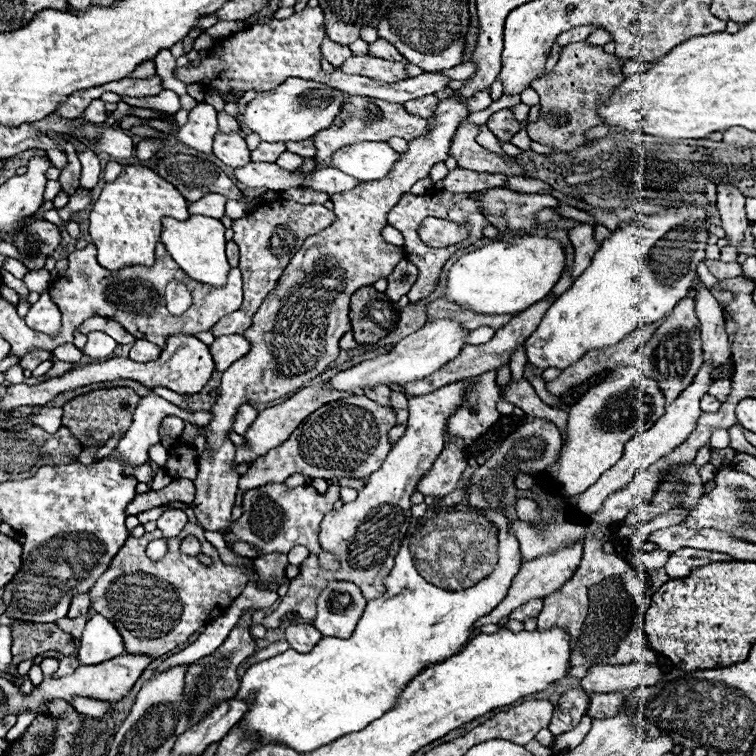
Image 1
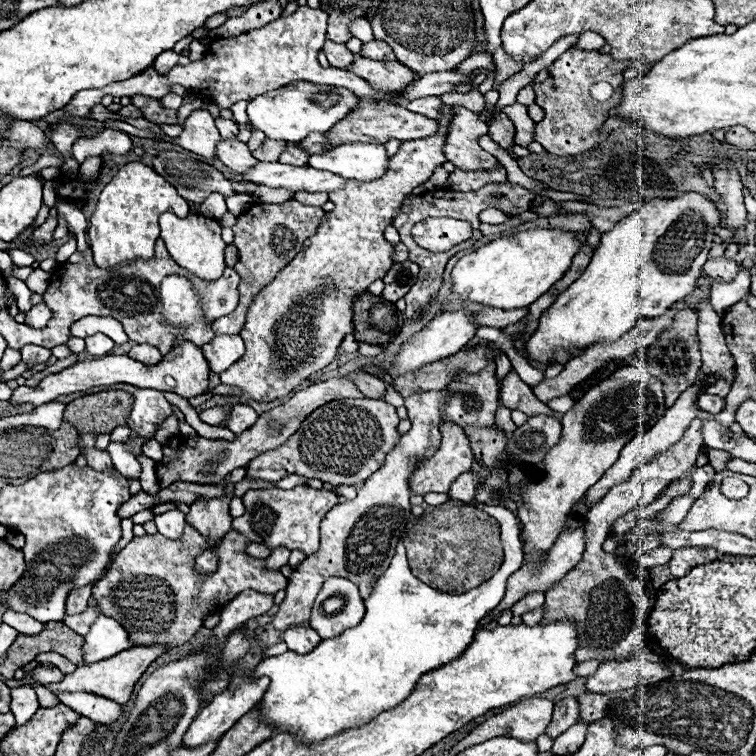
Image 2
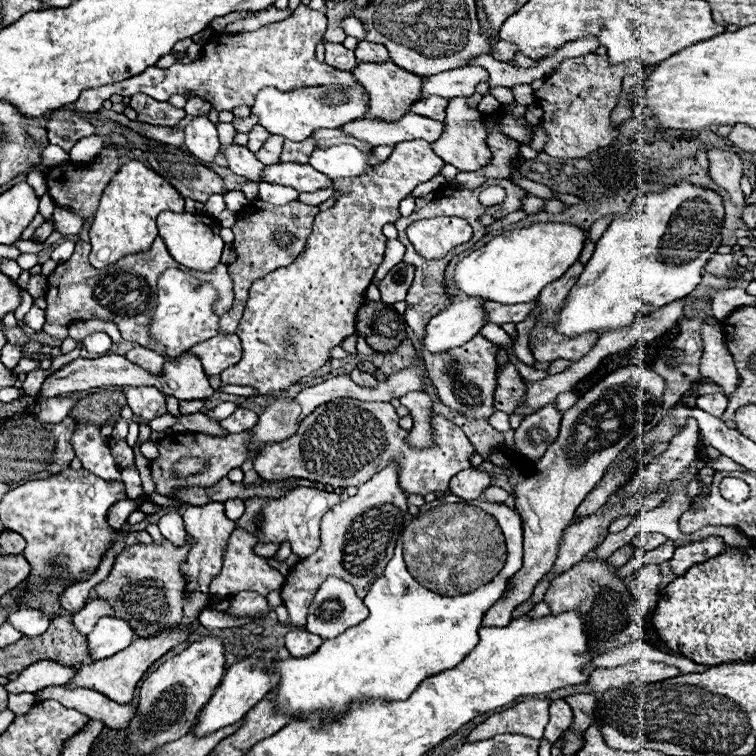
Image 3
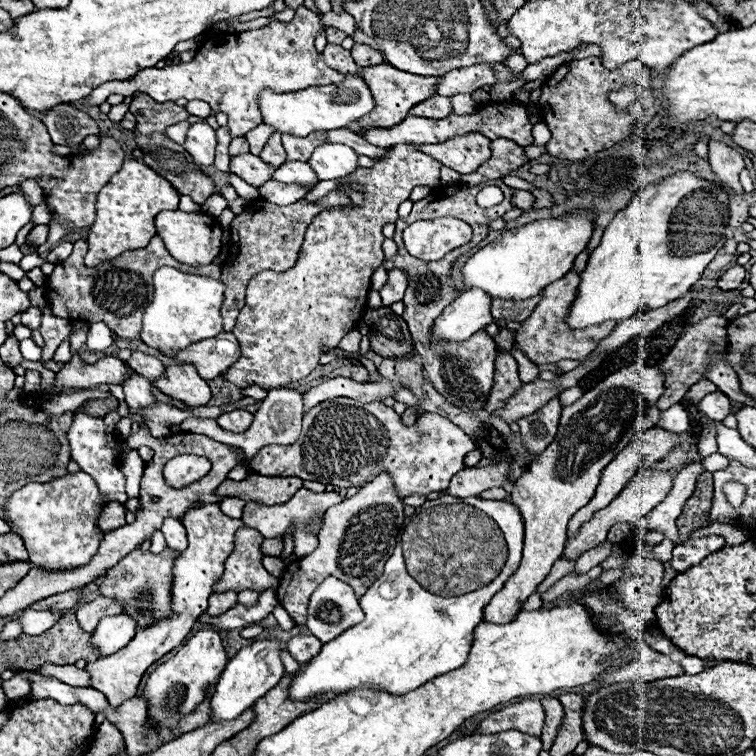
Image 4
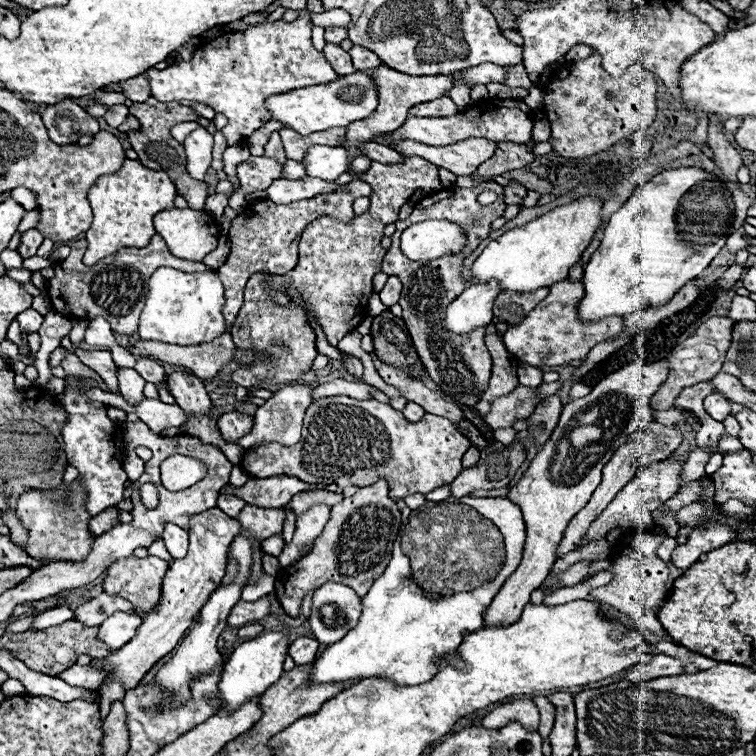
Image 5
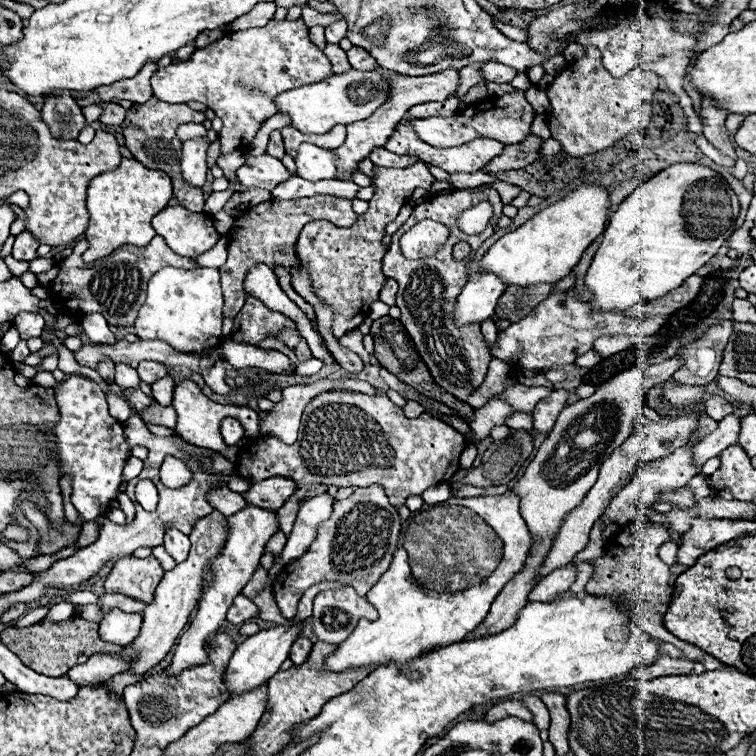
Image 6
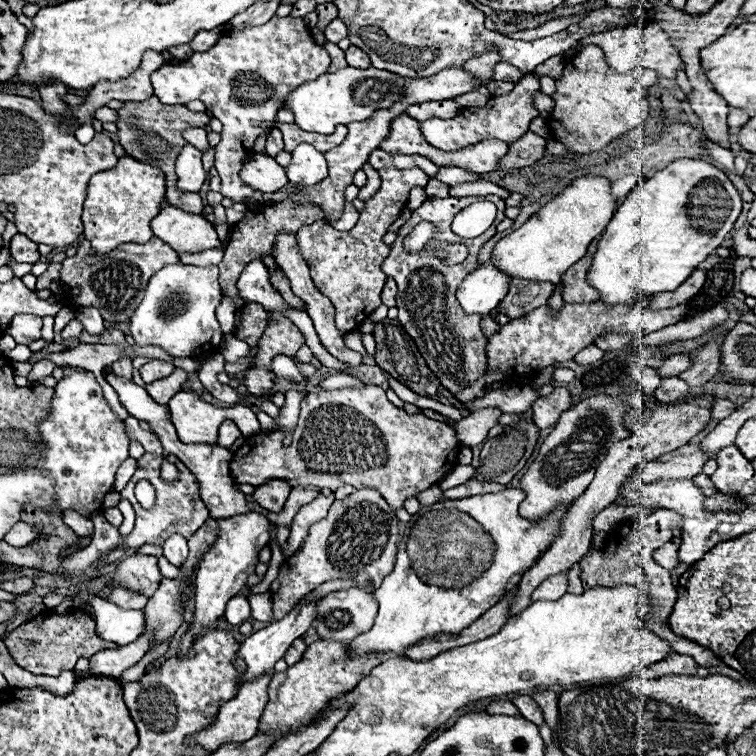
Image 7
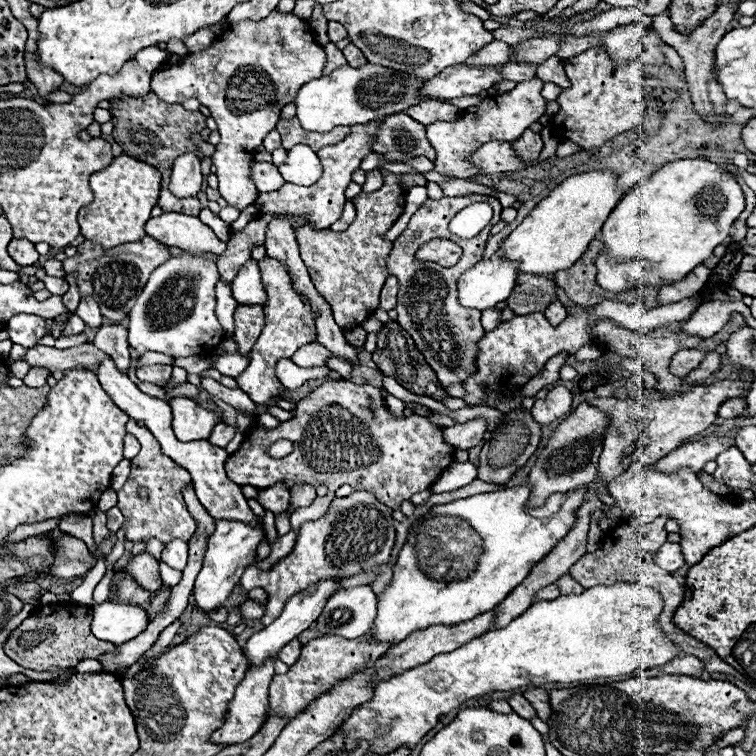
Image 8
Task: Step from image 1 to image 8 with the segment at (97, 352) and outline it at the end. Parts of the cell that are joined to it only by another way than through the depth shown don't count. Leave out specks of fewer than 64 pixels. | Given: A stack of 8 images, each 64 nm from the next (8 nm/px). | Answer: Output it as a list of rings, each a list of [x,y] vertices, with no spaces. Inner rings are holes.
[[[80,300],[80,306],[76,310],[76,314],[86,322],[88,328],[100,328],[102,326],[102,316],[98,310],[98,304],[94,300]]]

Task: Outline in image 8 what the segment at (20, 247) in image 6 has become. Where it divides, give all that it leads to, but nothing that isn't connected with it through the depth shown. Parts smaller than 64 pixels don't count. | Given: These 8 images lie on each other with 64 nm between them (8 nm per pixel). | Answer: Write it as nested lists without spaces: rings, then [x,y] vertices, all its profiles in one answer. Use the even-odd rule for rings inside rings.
[[[14,238],[10,244],[8,244],[8,254],[14,258],[16,264],[20,266],[32,266],[36,264],[38,260],[38,252],[34,248],[32,242],[28,242],[26,238]]]

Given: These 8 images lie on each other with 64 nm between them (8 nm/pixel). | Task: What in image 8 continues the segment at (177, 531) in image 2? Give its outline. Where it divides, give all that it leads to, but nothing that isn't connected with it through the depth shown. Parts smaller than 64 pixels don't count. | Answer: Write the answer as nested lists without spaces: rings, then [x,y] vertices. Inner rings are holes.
[[[184,540],[168,542],[166,548],[162,550],[162,560],[176,570],[184,570],[186,560],[188,560],[188,544]]]

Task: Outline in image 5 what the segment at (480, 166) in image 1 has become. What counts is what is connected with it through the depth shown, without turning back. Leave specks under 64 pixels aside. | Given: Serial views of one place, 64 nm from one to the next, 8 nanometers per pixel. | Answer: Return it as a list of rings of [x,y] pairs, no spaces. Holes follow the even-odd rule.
[[[456,84],[452,88],[452,92],[448,92],[448,96],[456,102],[460,112],[468,112],[472,108],[472,100],[470,100],[470,88],[464,84]],[[466,138],[448,146],[426,146],[414,140],[402,140],[400,144],[392,144],[390,148],[406,156],[424,156],[426,160],[432,160],[432,164],[448,168],[458,176],[470,176],[482,162],[486,162],[494,154],[496,142],[486,138]]]

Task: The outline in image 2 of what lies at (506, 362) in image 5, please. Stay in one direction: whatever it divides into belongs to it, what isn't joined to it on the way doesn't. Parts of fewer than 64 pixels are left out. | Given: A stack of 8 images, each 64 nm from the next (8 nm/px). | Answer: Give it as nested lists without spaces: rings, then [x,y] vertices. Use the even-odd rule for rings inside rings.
[[[510,370],[510,374],[502,380],[500,384],[500,404],[508,406],[510,410],[522,410],[526,416],[538,416],[538,414],[546,414],[546,416],[556,416],[558,422],[562,422],[560,412],[550,410],[544,402],[540,402],[532,388],[528,384],[524,384],[518,374],[514,370]]]

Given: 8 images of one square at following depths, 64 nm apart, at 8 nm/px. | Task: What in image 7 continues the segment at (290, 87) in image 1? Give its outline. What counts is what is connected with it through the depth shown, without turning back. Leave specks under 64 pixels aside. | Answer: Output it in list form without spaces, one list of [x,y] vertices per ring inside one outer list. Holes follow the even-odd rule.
[[[348,66],[298,86],[296,92],[288,94],[282,106],[292,110],[296,124],[302,130],[316,132],[316,134],[330,134],[338,124],[362,122],[370,118],[376,110],[390,108],[400,98],[402,86],[404,86],[404,78],[388,70],[378,70],[378,68],[360,70]]]

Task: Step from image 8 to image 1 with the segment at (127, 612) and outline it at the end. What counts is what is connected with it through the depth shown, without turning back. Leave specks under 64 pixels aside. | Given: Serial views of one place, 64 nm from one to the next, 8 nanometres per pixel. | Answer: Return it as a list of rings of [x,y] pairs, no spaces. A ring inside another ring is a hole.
[[[94,614],[82,632],[80,638],[80,662],[90,666],[90,664],[100,664],[106,660],[112,660],[124,652],[124,644],[120,634],[116,632],[114,624],[108,622],[104,616]]]

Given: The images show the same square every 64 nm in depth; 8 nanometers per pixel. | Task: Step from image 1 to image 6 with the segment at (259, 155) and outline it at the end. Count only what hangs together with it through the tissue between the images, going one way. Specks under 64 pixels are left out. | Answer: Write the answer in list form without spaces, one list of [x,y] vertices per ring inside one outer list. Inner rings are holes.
[[[274,130],[274,132],[270,134],[270,142],[268,142],[266,154],[276,156],[276,158],[282,158],[282,156],[284,156],[284,144],[282,144],[282,136],[280,136],[278,130]]]

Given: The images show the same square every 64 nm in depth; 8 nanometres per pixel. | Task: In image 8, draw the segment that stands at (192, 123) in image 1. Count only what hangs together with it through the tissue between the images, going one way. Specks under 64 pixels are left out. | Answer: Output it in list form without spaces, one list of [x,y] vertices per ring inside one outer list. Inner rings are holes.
[[[186,152],[174,160],[170,190],[176,196],[196,196],[202,186],[200,158],[194,152]]]

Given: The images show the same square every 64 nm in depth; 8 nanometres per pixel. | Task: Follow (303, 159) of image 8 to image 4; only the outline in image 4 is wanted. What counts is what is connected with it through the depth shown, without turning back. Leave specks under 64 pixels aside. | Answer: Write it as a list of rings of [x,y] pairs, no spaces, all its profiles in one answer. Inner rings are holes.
[[[322,144],[308,164],[322,180],[336,180],[358,170],[358,154],[346,144]]]

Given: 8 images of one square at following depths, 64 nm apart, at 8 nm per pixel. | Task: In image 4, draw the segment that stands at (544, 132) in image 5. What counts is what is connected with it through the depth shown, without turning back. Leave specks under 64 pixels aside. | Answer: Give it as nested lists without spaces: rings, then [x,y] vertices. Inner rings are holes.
[[[542,120],[533,125],[532,128],[533,144],[536,146],[544,146],[551,138],[551,132]]]

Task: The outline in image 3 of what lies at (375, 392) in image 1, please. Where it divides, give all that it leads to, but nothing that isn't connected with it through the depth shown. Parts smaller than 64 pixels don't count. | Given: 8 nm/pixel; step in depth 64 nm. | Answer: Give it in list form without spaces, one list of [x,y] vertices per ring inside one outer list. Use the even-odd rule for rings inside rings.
[[[352,370],[352,372],[350,372],[350,378],[352,378],[356,384],[364,386],[364,388],[376,388],[376,386],[378,386],[378,380],[376,380],[372,374],[368,374],[368,372]]]

